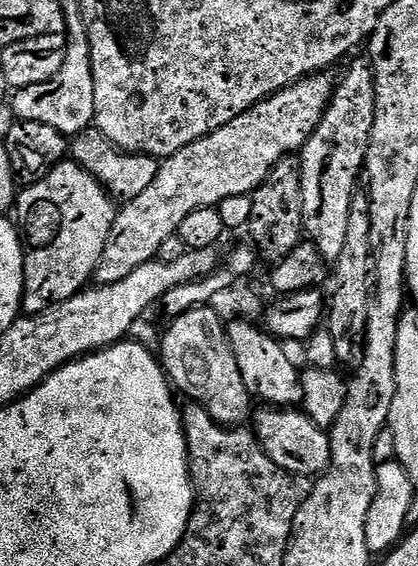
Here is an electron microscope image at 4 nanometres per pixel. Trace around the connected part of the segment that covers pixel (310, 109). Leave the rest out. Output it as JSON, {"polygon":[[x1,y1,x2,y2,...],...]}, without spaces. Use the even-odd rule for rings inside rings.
{"polygon":[[326,74,304,76,295,84,290,84,284,90,252,106,244,114,232,118,228,126,220,126,220,130,208,134,203,140,184,146,184,150,180,150,174,156,165,157,158,165,156,178,152,178,152,183,144,189,144,194,125,201,117,209,112,234,108,234,108,246,104,246,104,254,100,258,98,269,94,272,93,283,101,286,120,282,120,278,128,278,132,270,157,257,161,243,165,239,178,235,180,222,184,222,184,218,188,218,192,210,217,208,220,202,224,202,224,198,251,195,265,182,276,162,280,162,285,156,301,153,302,147,308,142,316,126,320,126,326,108,334,96,335,81,329,80,328,77]]}

